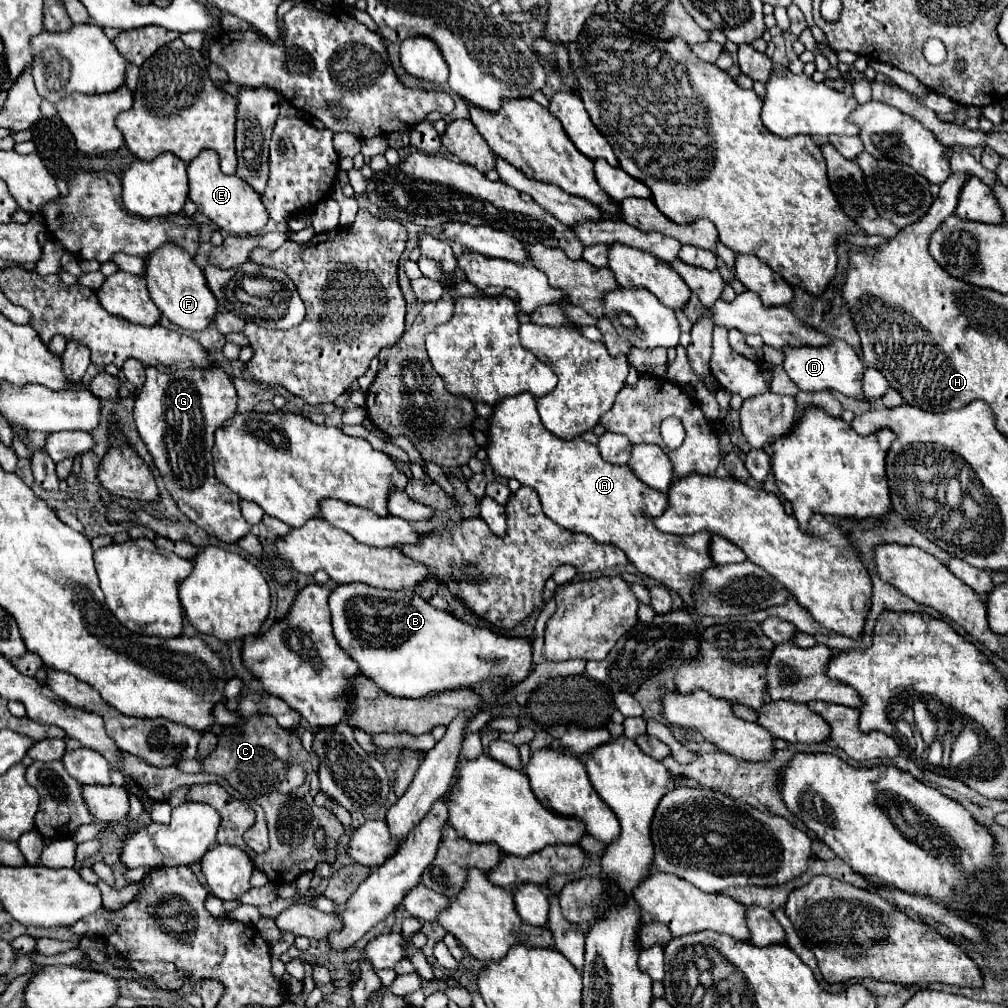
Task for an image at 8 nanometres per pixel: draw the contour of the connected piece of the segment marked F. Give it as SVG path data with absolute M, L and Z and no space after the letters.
M164 243L160 249L150 253L144 261L146 261L144 279L150 291L150 299L162 311L162 315L170 319L170 323L190 331L200 331L212 323L216 315L216 299L212 297L204 281L202 269L180 245Z

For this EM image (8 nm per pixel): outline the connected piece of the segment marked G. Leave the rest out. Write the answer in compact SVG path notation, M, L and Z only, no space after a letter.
M146 367L146 381L140 387L134 403L134 421L136 429L146 443L160 475L164 477L166 489L176 501L178 509L198 527L202 527L208 535L218 537L220 541L234 543L250 533L250 525L244 521L240 513L240 497L232 493L226 485L216 481L212 467L212 445L214 431L236 413L236 389L232 379L220 369L176 369L176 371L158 371L156 367Z

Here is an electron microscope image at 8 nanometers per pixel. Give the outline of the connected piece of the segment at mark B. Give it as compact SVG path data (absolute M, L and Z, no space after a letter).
M346 583L346 585L338 585L330 599L328 599L328 605L330 605L330 615L332 615L332 627L334 627L334 637L338 641L338 645L358 663L360 667L360 673L374 681L378 685L378 689L382 689L384 693L388 695L394 695L394 697L424 697L424 695L432 695L432 693L440 693L440 691L450 691L450 689L464 689L464 687L472 687L474 683L478 681L492 681L492 683L508 683L508 685L516 685L520 681L524 681L530 671L532 671L532 647L530 647L530 641L528 639L516 639L516 637L504 637L504 635L498 635L486 627L472 627L472 625L466 625L466 623L460 623L456 621L448 611L438 611L434 609L428 601L424 601L422 597L418 597L416 591L386 591L386 589L374 589L374 587L368 587L364 583Z

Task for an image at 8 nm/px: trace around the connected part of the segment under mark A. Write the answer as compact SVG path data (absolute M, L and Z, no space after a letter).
M520 393L494 405L486 431L486 453L498 477L518 479L538 493L546 517L554 523L572 533L586 533L600 543L620 547L640 573L674 589L692 607L690 593L700 573L712 567L708 557L710 533L676 537L658 531L650 517L666 509L666 495L644 487L626 465L608 465L596 445L580 437L568 441L554 437L542 425L532 393Z

